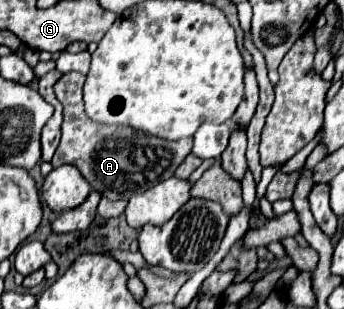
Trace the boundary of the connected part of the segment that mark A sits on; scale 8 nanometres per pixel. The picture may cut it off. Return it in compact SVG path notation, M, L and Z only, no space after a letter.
M64 73L60 81L56 81L54 85L56 99L64 105L64 123L62 123L62 141L52 157L52 165L60 167L64 163L70 163L78 167L84 179L90 183L90 187L112 201L130 199L134 193L142 193L148 187L154 187L156 183L172 177L178 165L190 153L192 137L180 141L166 141L134 133L130 127L102 125L90 121L84 113L82 101L84 79L86 77L82 73Z

